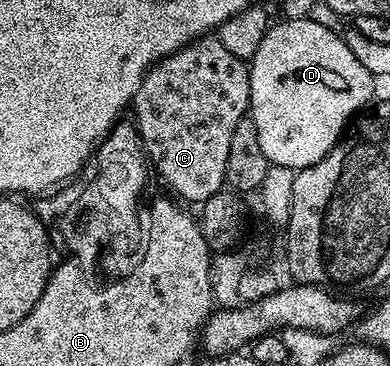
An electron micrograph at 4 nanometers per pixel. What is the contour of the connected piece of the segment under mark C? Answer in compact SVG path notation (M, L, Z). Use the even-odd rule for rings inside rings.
M213 34L192 40L185 48L158 60L131 101L148 163L159 173L165 173L168 177L165 188L182 201L206 202L226 187L231 133L248 110L246 61L235 58Z

